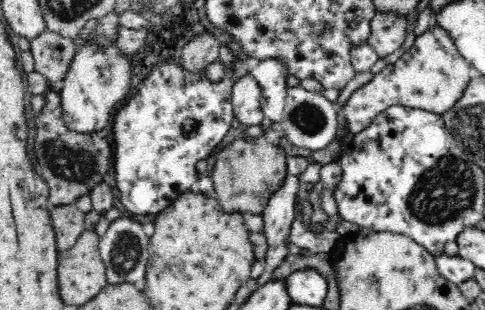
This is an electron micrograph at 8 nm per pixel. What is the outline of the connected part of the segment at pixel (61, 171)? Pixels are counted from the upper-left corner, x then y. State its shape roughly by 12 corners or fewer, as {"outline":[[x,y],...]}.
{"outline":[[59,87],[35,119],[35,173],[49,206],[103,182],[113,149],[63,122]]}

